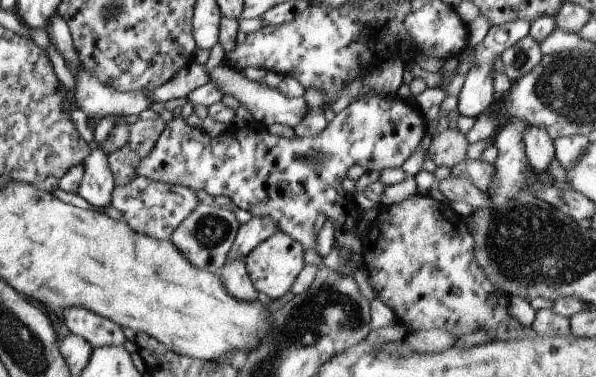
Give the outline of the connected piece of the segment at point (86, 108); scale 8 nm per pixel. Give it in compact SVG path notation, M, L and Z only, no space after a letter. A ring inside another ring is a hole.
M82 68L77 70L79 77L76 78L76 98L77 107L83 110L86 115L97 114L99 119L104 116L111 116L115 114L139 114L143 110L150 108L154 102L143 91L135 91L128 93L117 92L114 88L103 85L98 78L95 78L89 71Z

